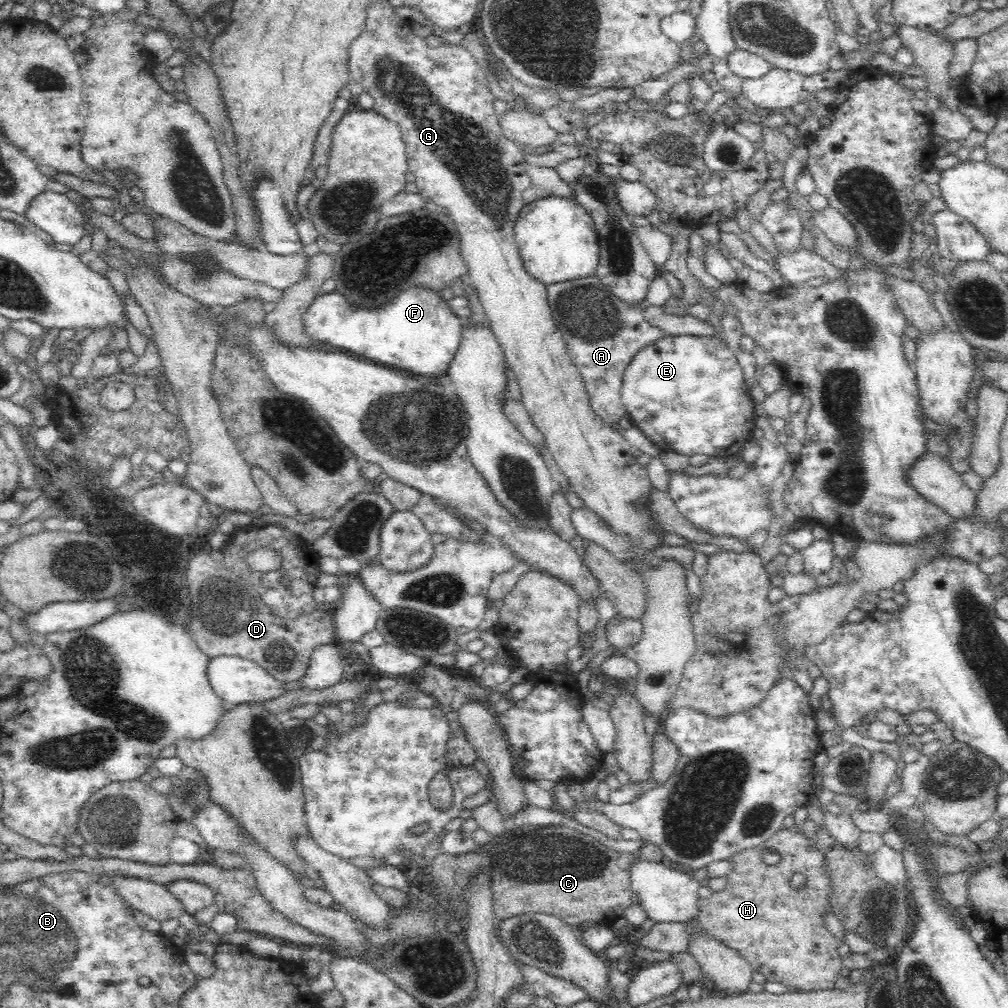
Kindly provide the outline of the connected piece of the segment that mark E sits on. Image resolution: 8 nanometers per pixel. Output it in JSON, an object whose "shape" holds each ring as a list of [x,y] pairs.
{"shape":[[[670,335],[644,352],[638,352],[625,370],[622,400],[634,426],[638,427],[660,452],[678,452],[684,456],[706,454],[714,458],[742,456],[744,444],[753,440],[756,402],[738,360],[722,339]]]}

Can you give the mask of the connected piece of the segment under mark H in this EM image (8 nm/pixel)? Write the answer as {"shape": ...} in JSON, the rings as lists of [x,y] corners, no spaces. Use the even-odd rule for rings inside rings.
{"shape":[[[800,826],[783,828],[764,843],[753,848],[734,852],[726,861],[730,865],[728,874],[724,876],[724,888],[718,892],[711,892],[708,898],[699,898],[700,914],[696,922],[688,923],[656,923],[648,934],[637,944],[663,954],[688,953],[689,946],[700,937],[714,939],[724,944],[724,947],[736,951],[752,971],[763,974],[767,982],[780,982],[781,984],[803,988],[803,990],[816,991],[832,989],[839,971],[843,968],[842,958],[838,955],[839,942],[828,931],[828,918],[833,914],[831,896],[833,895],[833,880],[829,872],[830,863],[827,853],[818,851],[818,844],[812,838],[806,838]],[[775,848],[781,855],[781,861],[774,866],[768,866],[761,858],[762,850]],[[796,872],[807,877],[807,883],[802,890],[789,886],[789,877]]]}

